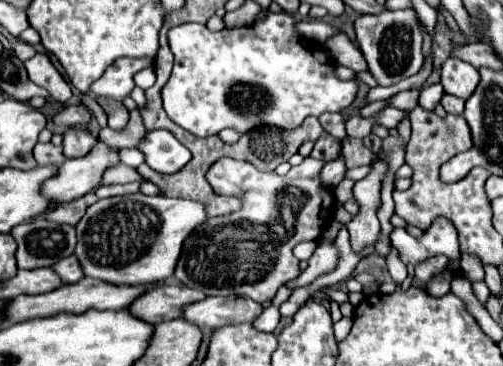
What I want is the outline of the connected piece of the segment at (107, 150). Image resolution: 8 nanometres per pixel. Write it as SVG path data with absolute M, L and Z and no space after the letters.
M98 142L86 156L66 160L60 166L58 174L48 178L42 186L44 196L54 200L52 208L68 200L76 200L86 192L94 192L94 188L102 184L102 174L108 168L120 164L118 152L118 148L110 148L108 144Z

